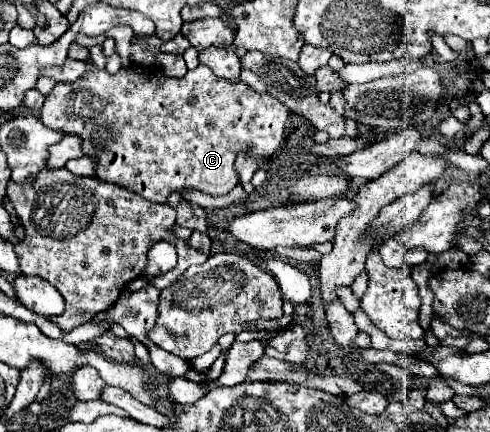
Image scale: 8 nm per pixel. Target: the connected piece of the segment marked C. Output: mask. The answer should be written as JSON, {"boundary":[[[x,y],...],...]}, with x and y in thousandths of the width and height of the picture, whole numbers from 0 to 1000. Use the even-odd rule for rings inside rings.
{"boundary":[[[190,146],[182,164],[149,192],[116,192],[92,225],[84,280],[100,294],[129,299],[169,317],[173,359],[198,363],[198,410],[239,424],[308,470],[337,470],[353,442],[402,438],[422,451],[463,451],[484,428],[476,377],[488,354],[516,368],[553,363],[582,308],[582,280],[594,257],[553,220],[533,220],[500,192],[467,192],[435,174],[418,150],[382,164],[378,178],[341,178],[320,150],[255,155],[235,174],[198,160]]]}

